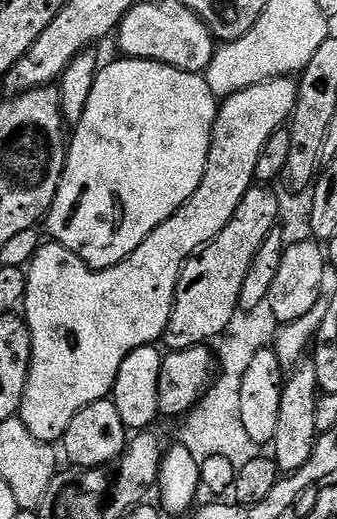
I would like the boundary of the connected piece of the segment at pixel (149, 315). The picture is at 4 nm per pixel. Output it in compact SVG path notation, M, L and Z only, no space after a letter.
M288 76L253 84L253 88L245 88L222 99L211 133L211 151L205 164L205 176L201 176L197 192L177 213L169 216L165 224L156 228L124 262L107 270L93 270L73 252L69 252L69 248L54 240L44 241L31 262L29 258L26 267L27 291L21 303L21 314L31 333L31 367L17 416L25 428L37 436L37 440L58 443L81 408L89 408L89 404L104 401L110 395L125 356L142 346L156 345L162 339L173 312L177 280L184 262L208 246L219 235L221 228L233 220L237 204L241 204L245 192L249 192L255 182L257 159L261 157L265 144L269 144L269 136L273 136L273 132L280 129L295 111L298 91L296 79Z

